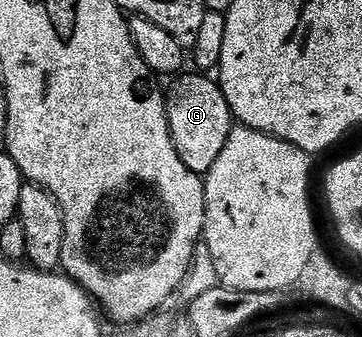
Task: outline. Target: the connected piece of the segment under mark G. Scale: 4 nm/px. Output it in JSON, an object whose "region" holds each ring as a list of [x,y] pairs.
{"region":[[[199,71],[184,72],[170,82],[171,90],[166,90],[167,122],[177,155],[189,171],[205,175],[217,163],[217,155],[229,139],[233,128],[231,108],[225,99],[218,80],[209,78]]]}

